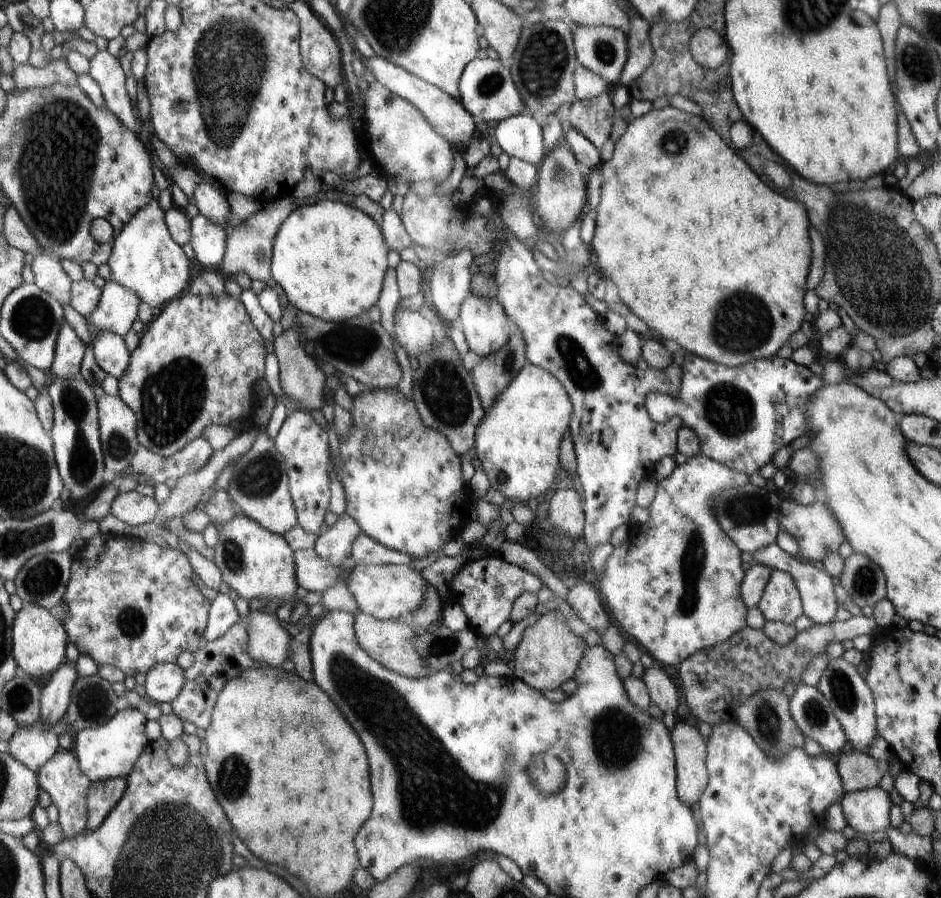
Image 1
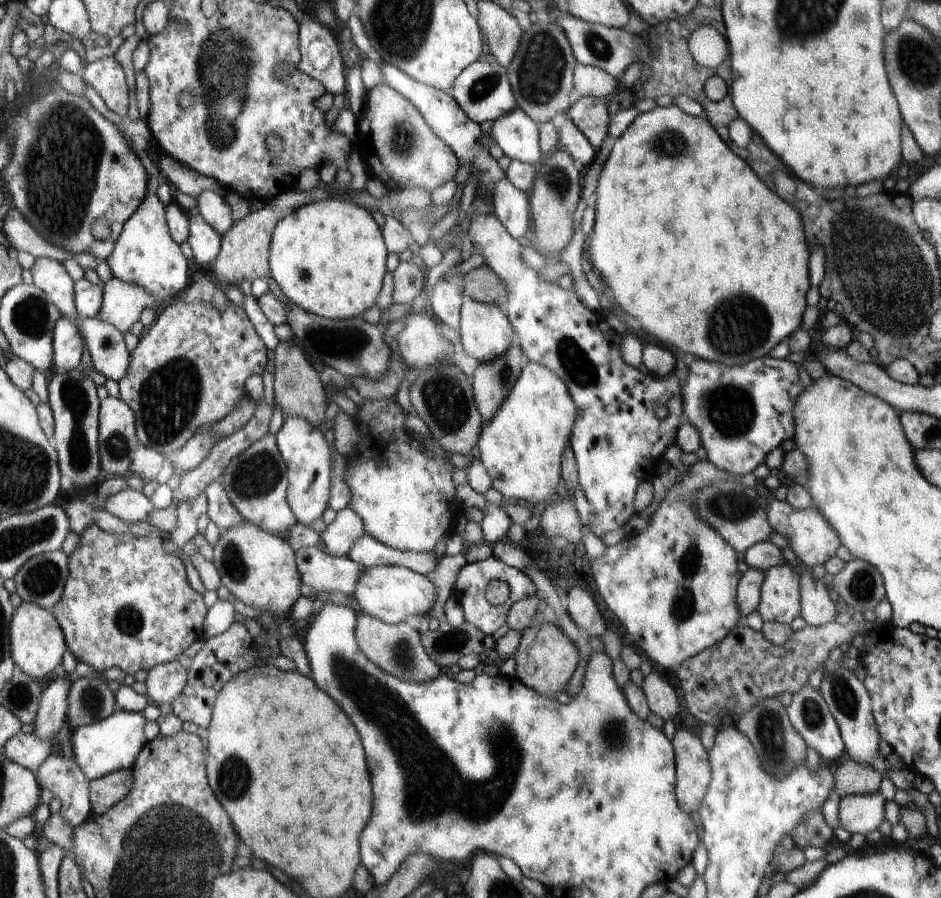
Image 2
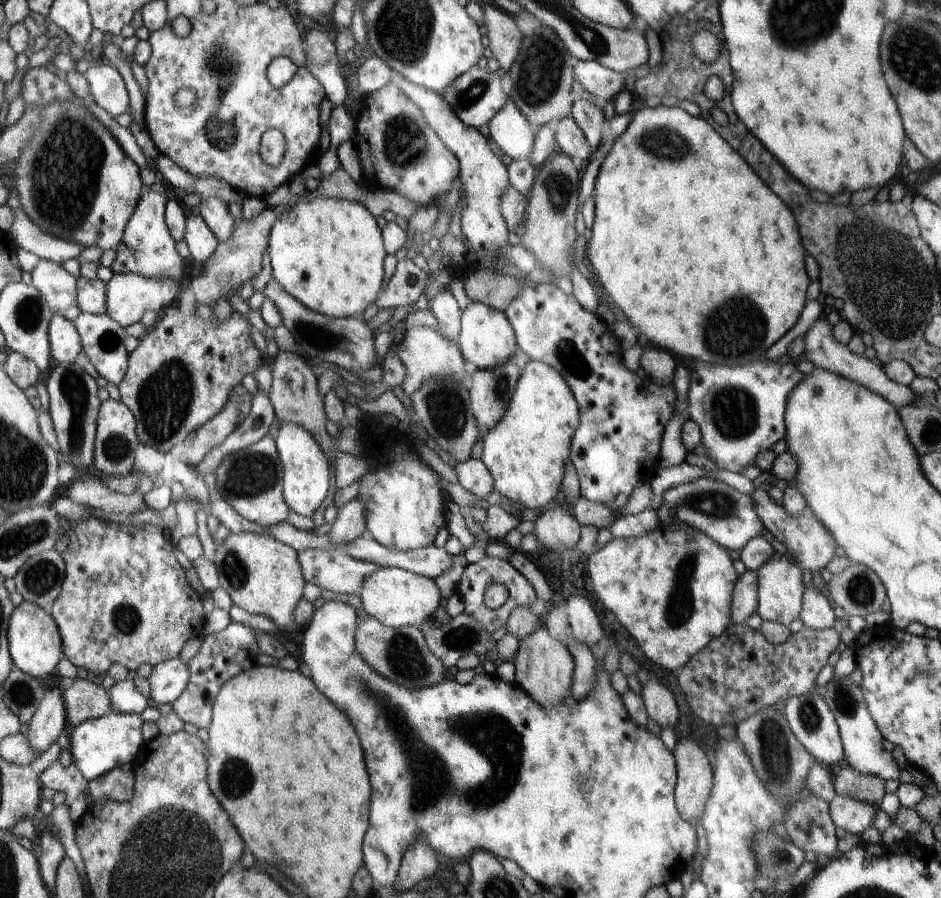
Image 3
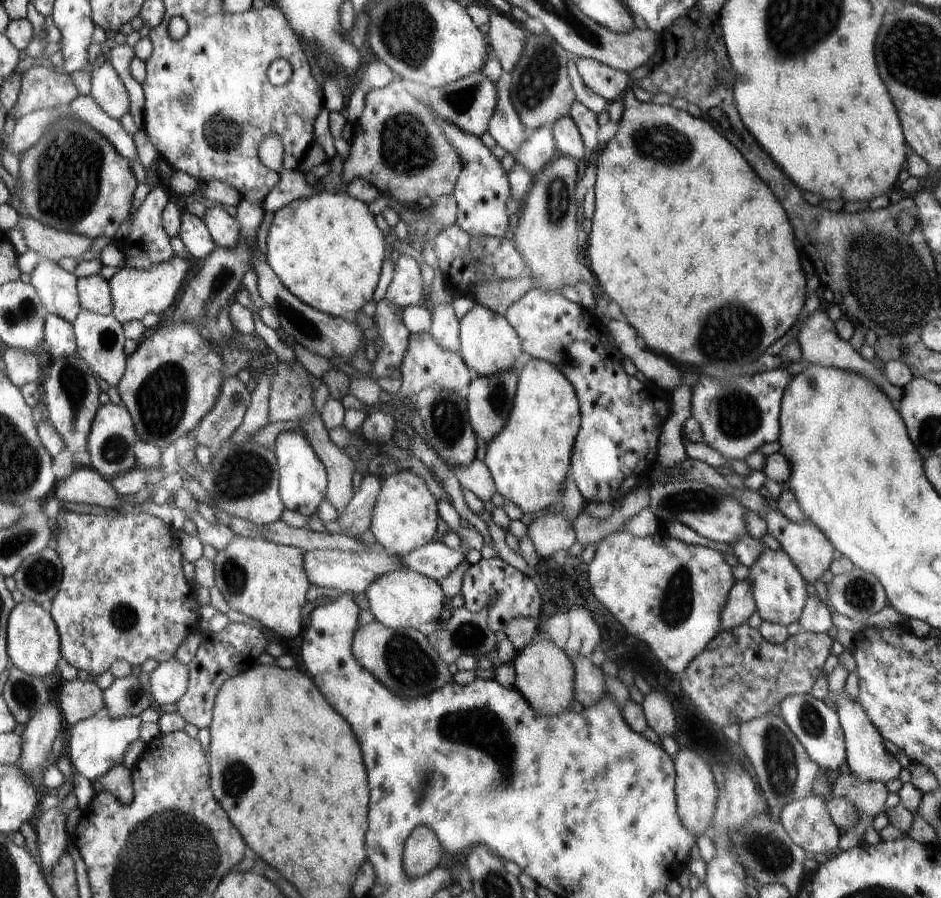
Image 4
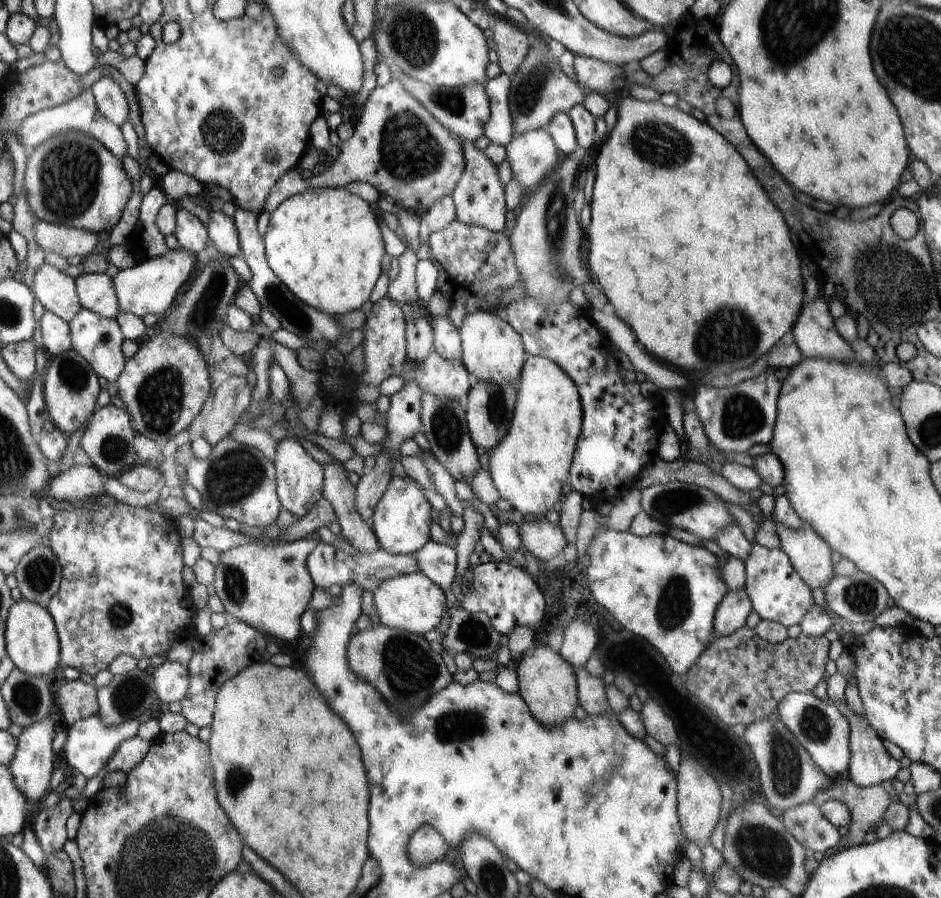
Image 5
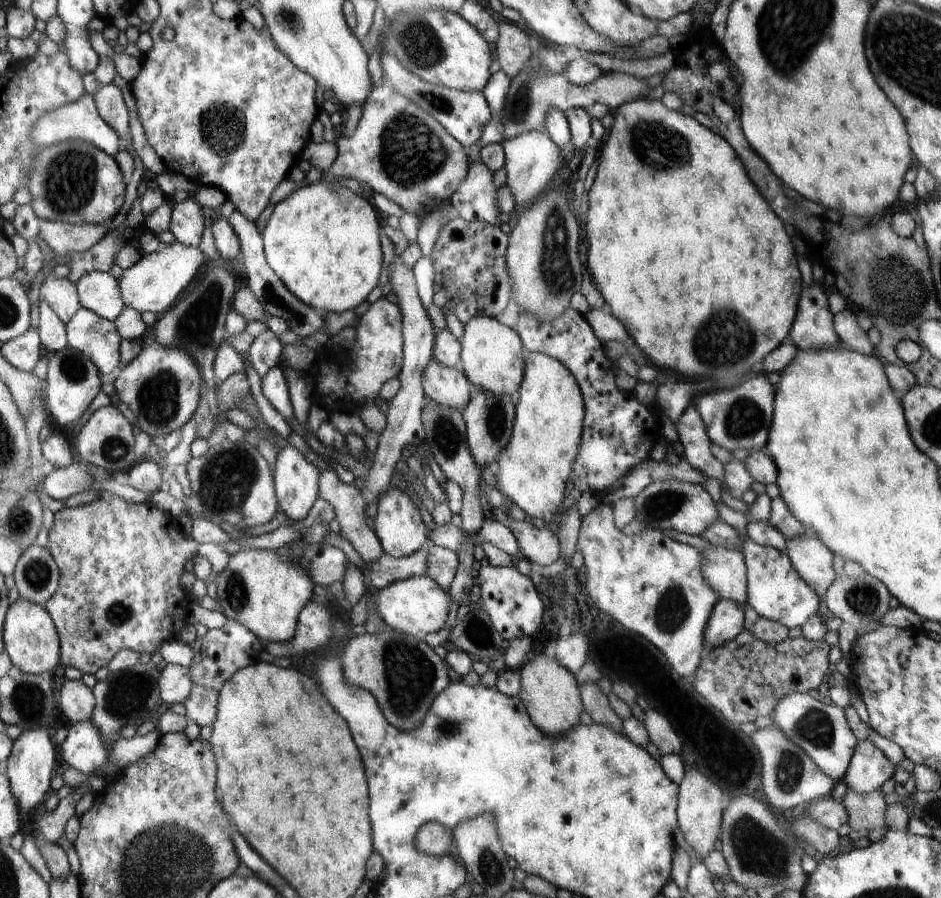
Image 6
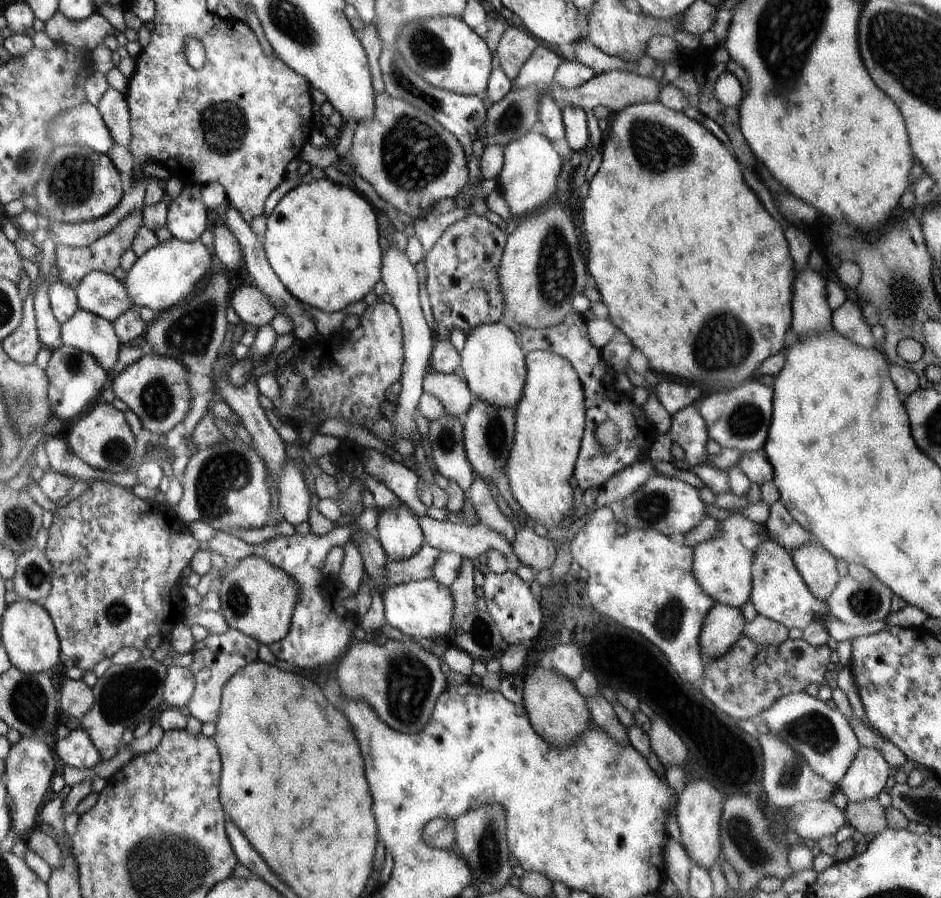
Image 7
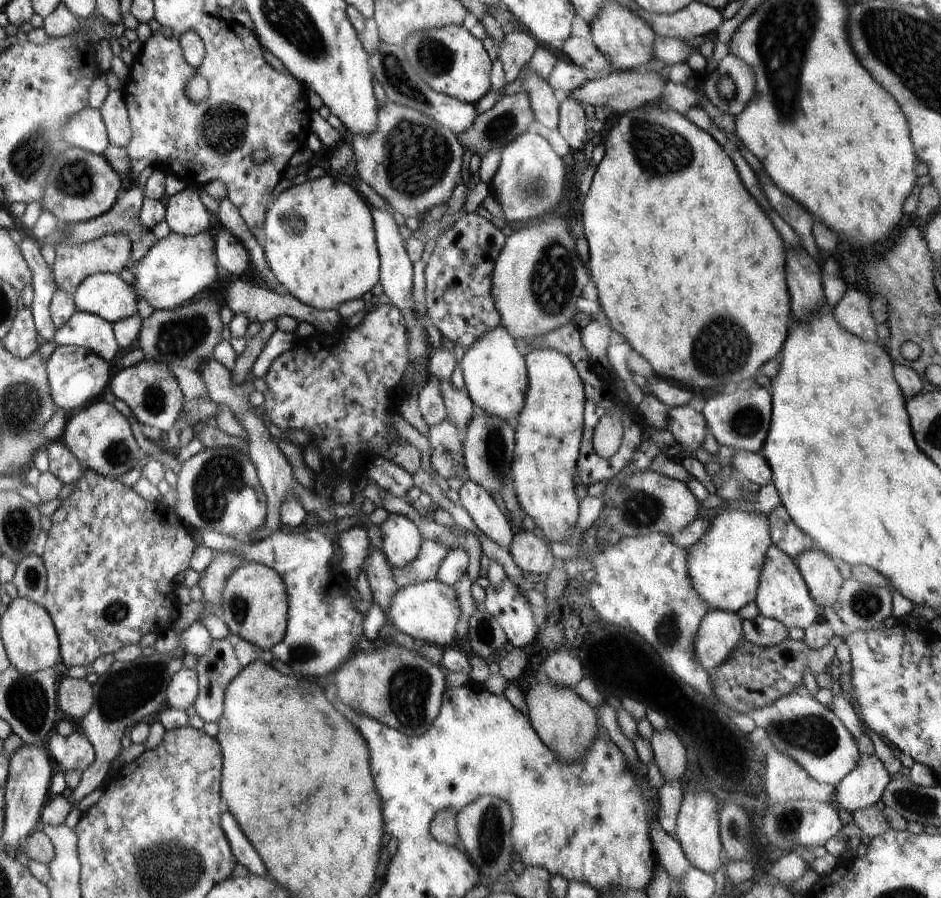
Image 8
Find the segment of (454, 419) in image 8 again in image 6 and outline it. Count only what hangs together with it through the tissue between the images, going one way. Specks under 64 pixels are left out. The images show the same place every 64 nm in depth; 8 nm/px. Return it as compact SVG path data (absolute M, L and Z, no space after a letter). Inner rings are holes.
M434 358L424 369L421 385L426 398L458 410L462 410L478 391L463 372L442 366Z

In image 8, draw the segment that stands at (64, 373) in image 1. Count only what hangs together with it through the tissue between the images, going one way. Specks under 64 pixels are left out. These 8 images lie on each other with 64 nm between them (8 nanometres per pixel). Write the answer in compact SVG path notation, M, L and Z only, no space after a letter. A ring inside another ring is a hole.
M24 239L19 245L22 256L32 273L33 301L31 310L36 330L48 342L54 341L55 326L51 319L50 305L57 284L52 271L46 264L41 246L33 239Z

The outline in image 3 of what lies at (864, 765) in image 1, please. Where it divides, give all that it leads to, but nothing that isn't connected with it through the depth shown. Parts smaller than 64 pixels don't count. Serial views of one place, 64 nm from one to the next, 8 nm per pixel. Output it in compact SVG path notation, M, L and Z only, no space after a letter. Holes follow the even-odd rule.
M847 764L842 765L842 770L834 778L836 795L854 798L866 804L880 805L887 794L885 781L872 774L862 774L856 768Z

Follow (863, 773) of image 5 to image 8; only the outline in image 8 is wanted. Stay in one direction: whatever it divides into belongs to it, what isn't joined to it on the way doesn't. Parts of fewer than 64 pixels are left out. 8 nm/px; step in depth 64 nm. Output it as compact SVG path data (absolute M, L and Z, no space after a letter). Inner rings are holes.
M875 754L861 755L855 769L835 786L834 805L851 814L872 807L890 781L891 775Z

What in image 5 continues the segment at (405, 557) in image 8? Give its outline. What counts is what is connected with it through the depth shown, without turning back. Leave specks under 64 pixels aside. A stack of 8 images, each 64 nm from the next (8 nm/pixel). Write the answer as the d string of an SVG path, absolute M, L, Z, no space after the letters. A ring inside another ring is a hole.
M393 475L390 485L375 509L371 530L379 546L394 555L412 555L423 548L430 540L430 520L432 504L422 492L422 486L409 476Z

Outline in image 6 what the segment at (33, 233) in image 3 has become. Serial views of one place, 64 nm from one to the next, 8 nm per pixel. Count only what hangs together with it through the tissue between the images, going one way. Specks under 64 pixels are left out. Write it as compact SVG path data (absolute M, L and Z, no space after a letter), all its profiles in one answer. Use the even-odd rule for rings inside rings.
M40 220L40 237L46 245L61 257L68 253L82 252L94 246L105 237L107 228L105 224L64 224L60 221Z

